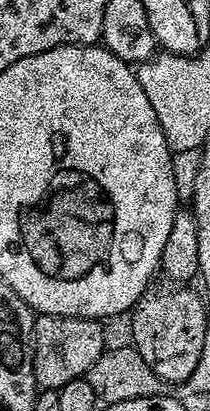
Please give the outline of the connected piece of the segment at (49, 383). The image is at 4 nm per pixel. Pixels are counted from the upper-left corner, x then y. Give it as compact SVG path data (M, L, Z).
M39 315L34 321L33 373L41 389L60 389L88 372L102 355L103 325L99 321Z

